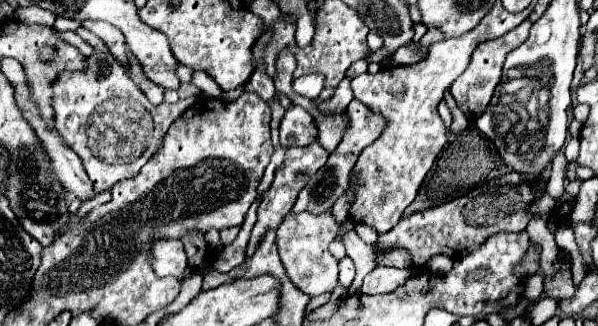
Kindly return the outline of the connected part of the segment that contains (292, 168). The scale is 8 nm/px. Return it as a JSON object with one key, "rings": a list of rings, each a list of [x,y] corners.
{"rings":[[[312,143],[312,147],[294,147],[294,149],[286,149],[286,157],[284,157],[284,163],[276,169],[276,177],[274,177],[274,183],[272,187],[264,193],[264,199],[262,203],[258,205],[258,221],[252,229],[252,235],[250,235],[250,241],[248,241],[248,249],[246,249],[246,257],[252,257],[258,243],[262,241],[262,237],[270,231],[270,229],[276,229],[280,225],[280,219],[284,219],[284,215],[290,213],[300,189],[310,181],[312,175],[316,175],[318,169],[322,169],[326,165],[326,159],[328,159],[328,153],[320,147],[320,143]]]}

